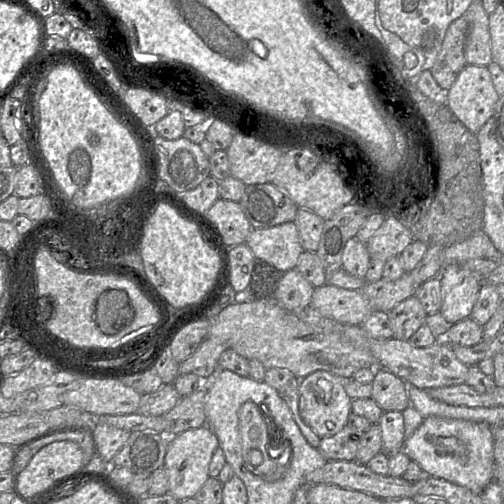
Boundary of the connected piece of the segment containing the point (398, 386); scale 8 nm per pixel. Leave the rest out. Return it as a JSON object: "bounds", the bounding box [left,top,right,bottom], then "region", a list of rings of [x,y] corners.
{"bounds":[371,369,410,412],"region":[[[375,369],[371,397],[384,412],[403,412],[410,406],[407,384],[387,369]]]}

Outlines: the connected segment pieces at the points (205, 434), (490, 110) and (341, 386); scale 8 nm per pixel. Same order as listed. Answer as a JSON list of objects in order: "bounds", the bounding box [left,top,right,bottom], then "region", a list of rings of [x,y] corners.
[{"bounds":[163,425,219,501],"region":[[[208,425],[185,430],[172,438],[167,437],[167,452],[163,468],[168,478],[168,493],[178,501],[194,498],[209,476],[209,464],[219,447],[215,433]]]},{"bounds":[446,64,499,134],"region":[[[466,64],[446,92],[447,106],[474,134],[493,116],[499,98],[487,66],[473,64]]]},{"bounds":[299,370,352,437],"region":[[[325,370],[315,371],[299,378],[299,411],[303,421],[320,437],[330,437],[340,432],[352,413],[352,399],[345,390],[345,380]]]}]

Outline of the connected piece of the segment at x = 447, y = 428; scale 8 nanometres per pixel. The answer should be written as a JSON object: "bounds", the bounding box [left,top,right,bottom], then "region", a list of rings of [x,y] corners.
{"bounds":[401,416,494,495],"region":[[[431,416],[424,418],[419,428],[406,439],[401,451],[405,452],[411,460],[417,462],[425,475],[466,487],[473,493],[480,495],[494,480],[493,442],[491,426],[485,422]]]}

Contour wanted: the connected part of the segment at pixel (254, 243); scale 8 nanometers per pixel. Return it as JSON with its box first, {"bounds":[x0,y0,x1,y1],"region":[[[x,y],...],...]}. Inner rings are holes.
{"bounds":[246,222,304,271],"region":[[[294,222],[269,228],[254,228],[246,244],[256,260],[265,261],[280,271],[295,269],[298,258],[304,251]]]}

